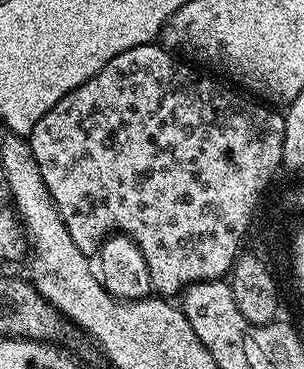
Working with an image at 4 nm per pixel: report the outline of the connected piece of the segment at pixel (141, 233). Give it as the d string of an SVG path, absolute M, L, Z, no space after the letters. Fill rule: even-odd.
M151 43L132 47L132 51L116 55L112 63L105 65L96 76L85 81L80 87L76 87L76 91L64 95L64 99L60 99L56 107L52 107L52 111L44 115L40 123L36 123L28 138L32 155L36 155L36 167L40 167L40 175L44 175L44 187L48 187L60 219L64 227L68 227L72 243L76 243L76 247L80 247L82 253L94 255L102 246L102 242L111 235L132 238L144 255L144 263L148 263L151 290L166 299L177 298L186 286L195 285L198 281L217 281L229 274L231 267L234 266L234 258L243 248L242 236L251 228L255 210L263 200L262 192L265 191L266 184L273 179L274 172L282 165L285 116L277 108L259 103L243 95L237 88L213 79L218 80L199 71L193 64L179 59L170 50L163 49L161 44Z

